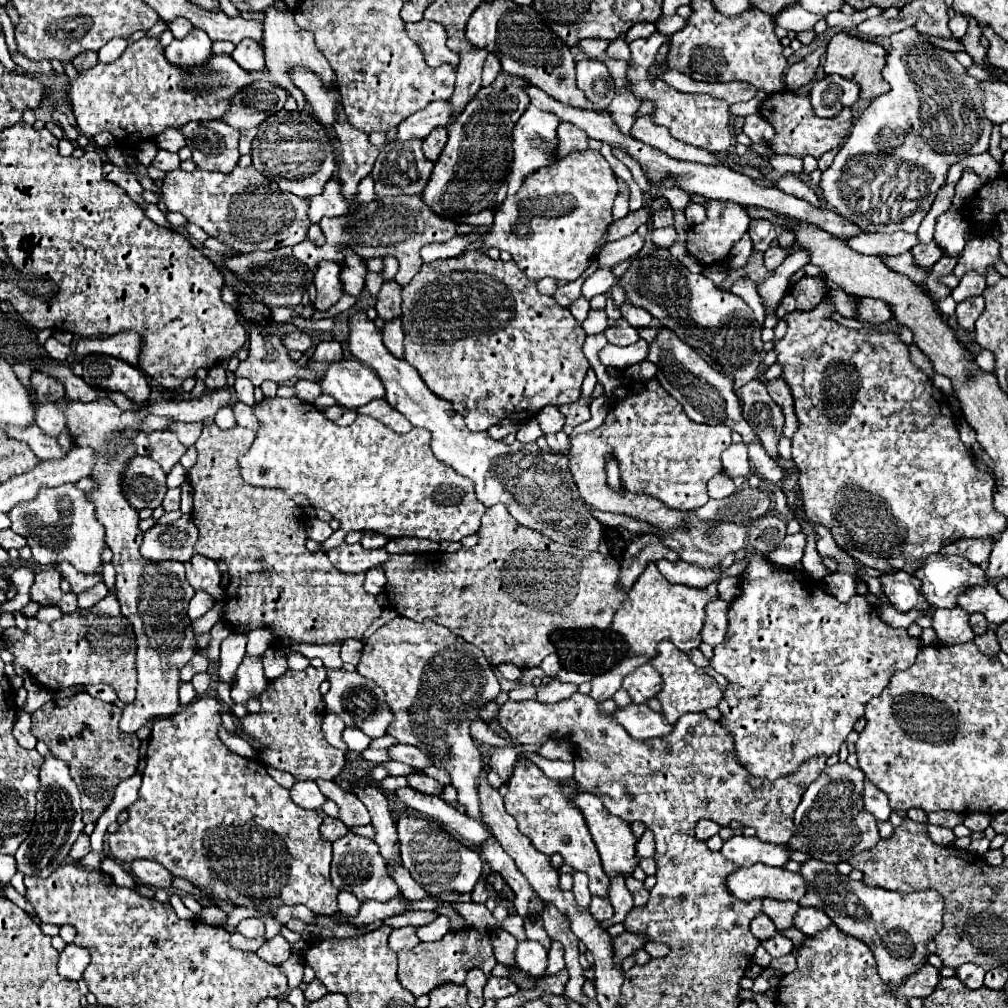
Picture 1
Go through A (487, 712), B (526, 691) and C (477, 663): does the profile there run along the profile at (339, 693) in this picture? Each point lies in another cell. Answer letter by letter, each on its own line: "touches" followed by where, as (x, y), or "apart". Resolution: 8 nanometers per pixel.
A: apart
B: apart
C: touches (384, 696)

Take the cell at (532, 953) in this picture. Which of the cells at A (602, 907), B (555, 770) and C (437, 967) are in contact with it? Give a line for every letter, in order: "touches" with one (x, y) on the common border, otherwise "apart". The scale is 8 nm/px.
A: apart
B: apart
C: apart

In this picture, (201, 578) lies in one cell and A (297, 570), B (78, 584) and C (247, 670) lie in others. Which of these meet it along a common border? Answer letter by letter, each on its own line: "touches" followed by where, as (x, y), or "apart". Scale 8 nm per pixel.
A: touches (207, 557)
B: apart
C: apart

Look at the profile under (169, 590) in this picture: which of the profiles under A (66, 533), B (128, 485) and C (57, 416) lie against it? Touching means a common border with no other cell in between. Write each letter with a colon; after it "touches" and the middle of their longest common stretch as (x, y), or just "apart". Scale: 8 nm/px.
A: touches (97, 517)
B: touches (121, 487)
C: touches (63, 414)

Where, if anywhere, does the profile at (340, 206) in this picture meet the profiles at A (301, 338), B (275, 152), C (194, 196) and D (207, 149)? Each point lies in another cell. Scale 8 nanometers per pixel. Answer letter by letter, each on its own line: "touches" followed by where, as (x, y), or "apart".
A: apart
B: touches (323, 189)
C: touches (306, 212)
D: apart

